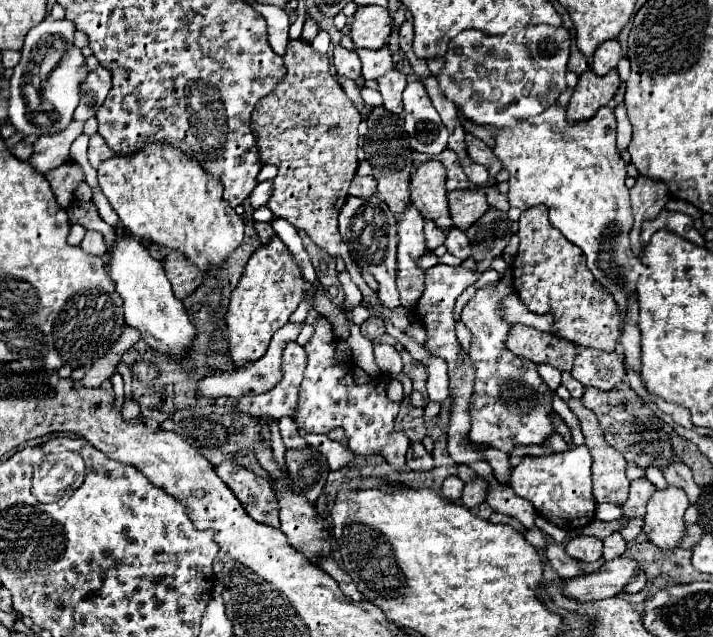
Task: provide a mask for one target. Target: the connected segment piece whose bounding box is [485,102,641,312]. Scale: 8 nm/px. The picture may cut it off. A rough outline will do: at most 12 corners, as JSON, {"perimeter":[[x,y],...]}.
{"perimeter":[[557,102],[493,136],[509,204],[549,208],[621,312],[641,260],[615,116]]}

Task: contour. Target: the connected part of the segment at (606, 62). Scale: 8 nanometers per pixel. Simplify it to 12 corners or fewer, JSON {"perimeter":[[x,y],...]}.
{"perimeter":[[617,40],[603,42],[593,54],[593,72],[605,76],[617,66],[621,46]]}

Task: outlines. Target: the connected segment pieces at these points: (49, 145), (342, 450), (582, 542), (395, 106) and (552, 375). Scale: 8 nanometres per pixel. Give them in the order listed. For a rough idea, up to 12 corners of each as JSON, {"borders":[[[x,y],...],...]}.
{"borders":[[[83,122],[41,136],[33,144],[29,164],[49,174],[69,160],[71,142],[83,134]],[[301,434],[327,458],[331,470],[353,460],[353,452],[326,434]],[[573,536],[565,552],[581,562],[595,562],[603,542],[595,536]],[[391,70],[377,82],[383,106],[403,112],[405,74]],[[537,364],[539,376],[551,390],[561,384],[561,372],[549,364]]]}

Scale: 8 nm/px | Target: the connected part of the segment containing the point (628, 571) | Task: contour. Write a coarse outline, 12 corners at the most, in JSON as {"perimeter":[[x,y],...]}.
{"perimeter":[[619,556],[565,580],[581,602],[617,596],[643,566]]}

